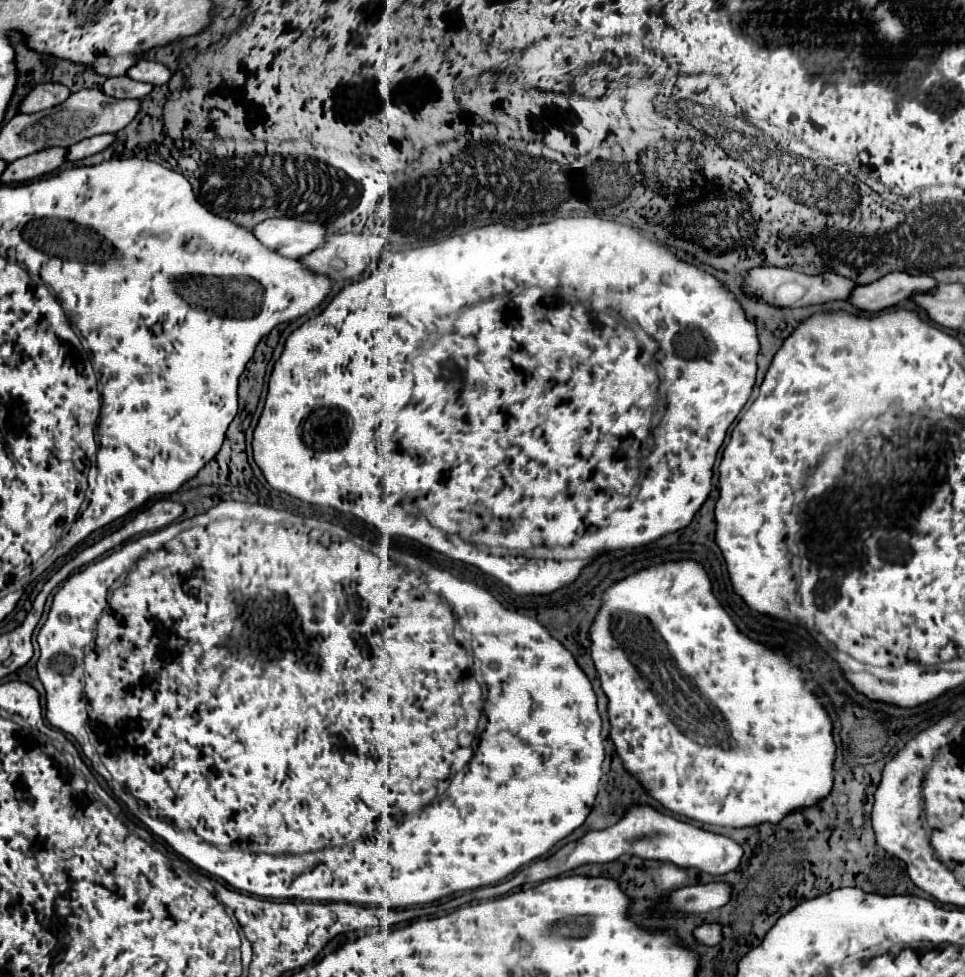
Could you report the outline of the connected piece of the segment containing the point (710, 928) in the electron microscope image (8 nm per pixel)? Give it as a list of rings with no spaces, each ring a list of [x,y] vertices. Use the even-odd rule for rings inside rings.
[[[701,924],[693,930],[693,936],[699,944],[717,946],[721,942],[721,924]]]

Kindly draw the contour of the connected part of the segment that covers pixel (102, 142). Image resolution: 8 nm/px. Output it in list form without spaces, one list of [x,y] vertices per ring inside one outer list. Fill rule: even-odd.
[[[103,134],[103,136],[93,136],[93,138],[87,138],[87,140],[81,140],[79,144],[73,144],[71,148],[67,148],[67,160],[71,162],[77,162],[81,158],[87,158],[87,156],[93,156],[101,150],[105,150],[111,142],[115,140],[113,134]]]

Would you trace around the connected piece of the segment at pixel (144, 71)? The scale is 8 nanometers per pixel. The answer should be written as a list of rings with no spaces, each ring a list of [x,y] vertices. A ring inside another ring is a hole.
[[[139,60],[135,66],[131,66],[127,70],[127,76],[131,80],[139,80],[139,82],[149,82],[153,86],[163,86],[169,82],[171,72],[167,66],[159,64],[159,62],[151,62],[151,60]]]

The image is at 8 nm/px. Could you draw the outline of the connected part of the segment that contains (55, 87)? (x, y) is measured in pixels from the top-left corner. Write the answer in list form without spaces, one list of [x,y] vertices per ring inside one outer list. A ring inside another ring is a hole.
[[[39,84],[19,104],[21,114],[33,114],[45,108],[53,108],[69,98],[69,88],[63,84]]]

